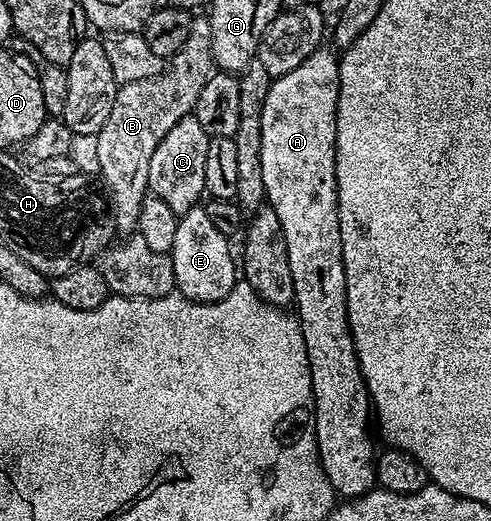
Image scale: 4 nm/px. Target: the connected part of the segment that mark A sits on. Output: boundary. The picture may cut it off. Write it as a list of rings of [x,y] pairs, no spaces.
[[[321,46],[317,48],[302,66],[290,70],[290,74],[282,74],[275,77],[270,86],[270,94],[266,94],[266,102],[262,106],[262,182],[267,207],[278,214],[278,222],[282,222],[282,234],[286,234],[286,250],[290,254],[290,274],[294,277],[294,301],[295,319],[298,321],[298,336],[302,341],[303,355],[308,358],[308,376],[312,379],[312,407],[316,417],[316,454],[318,463],[330,482],[333,493],[345,501],[354,500],[358,496],[364,496],[377,487],[376,462],[374,451],[372,452],[372,440],[368,437],[368,420],[373,419],[374,409],[372,396],[364,381],[365,376],[360,369],[360,363],[356,357],[356,344],[352,340],[352,328],[348,325],[348,299],[346,298],[346,270],[342,258],[342,234],[340,233],[340,203],[336,193],[336,111],[338,110],[338,90],[340,89],[340,61],[337,53],[331,47]]]

